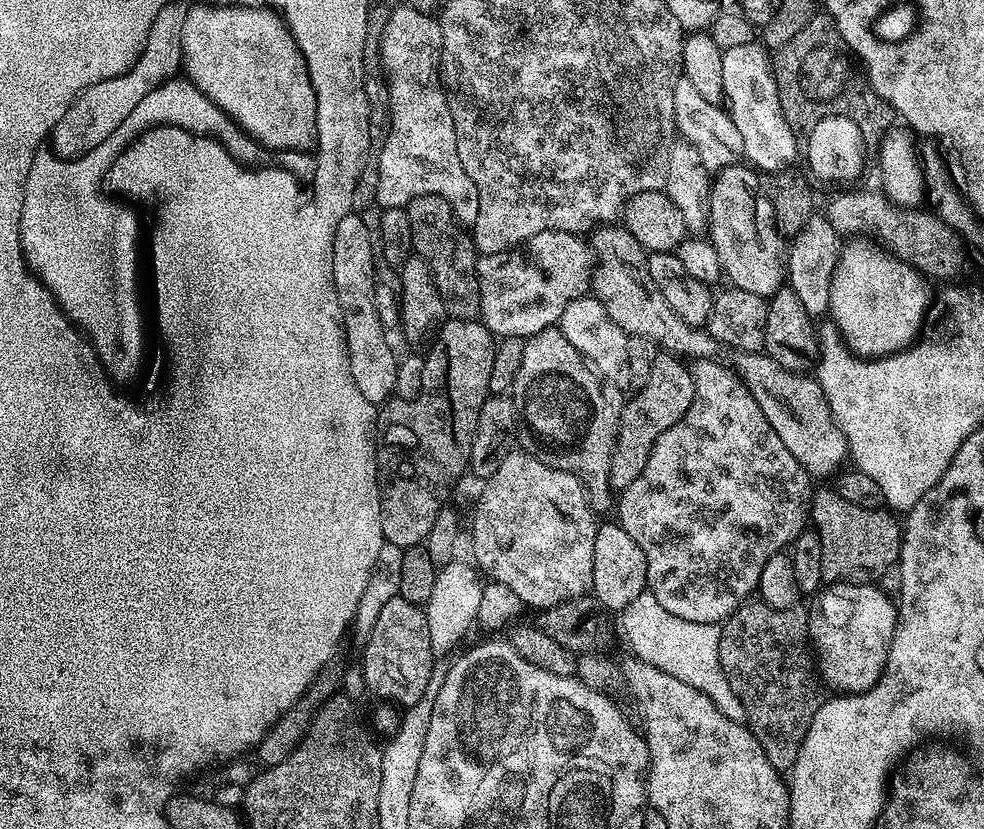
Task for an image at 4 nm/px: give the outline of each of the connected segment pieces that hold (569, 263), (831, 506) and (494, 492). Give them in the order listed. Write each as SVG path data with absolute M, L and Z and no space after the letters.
M543 232L528 241L524 252L503 256L480 256L476 273L479 276L480 318L495 337L527 339L542 330L553 327L559 321L562 310L579 296L587 296L594 288L594 252L583 244L574 232Z
M835 487L820 488L810 496L810 524L821 542L821 574L828 582L870 584L897 567L902 524L883 507L854 506L836 493Z
M514 450L510 454L506 454L502 466L498 466L498 471L489 480L484 481L484 489L480 496L474 500L474 506L476 509L472 512L470 531L473 536L474 553L477 559L476 568L485 577L488 575L489 581L502 586L510 586L510 590L514 590L514 594L518 594L518 598L524 606L536 608L535 610L553 608L564 600L575 600L583 597L591 589L592 575L594 574L594 538L598 527L598 516L588 505L588 493L584 491L584 484L577 476L566 470L558 470L554 466L546 466L546 462L539 461L538 458L528 452Z

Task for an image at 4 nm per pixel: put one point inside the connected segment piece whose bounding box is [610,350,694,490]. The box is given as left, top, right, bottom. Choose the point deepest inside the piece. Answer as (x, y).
(664, 399)

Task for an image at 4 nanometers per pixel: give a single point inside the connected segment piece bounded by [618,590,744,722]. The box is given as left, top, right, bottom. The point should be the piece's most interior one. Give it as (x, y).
(688, 651)

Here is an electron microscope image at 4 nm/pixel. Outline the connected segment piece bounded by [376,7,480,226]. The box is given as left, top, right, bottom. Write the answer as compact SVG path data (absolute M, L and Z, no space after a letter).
M409 8L391 9L392 17L382 25L383 31L383 58L387 59L388 68L392 71L392 113L395 113L394 123L388 128L388 135L392 140L386 138L386 146L382 146L382 158L378 165L380 171L380 181L376 184L376 200L384 208L400 208L407 209L408 203L419 196L441 196L446 198L446 202L450 202L450 206L454 210L457 220L465 226L471 226L476 223L478 214L480 213L480 203L478 202L478 186L474 186L474 182L470 182L470 178L466 174L466 170L462 170L462 162L458 162L458 142L456 141L456 131L454 130L454 118L450 114L450 106L448 105L449 95L442 83L440 75L440 51L442 50L442 26L439 19L435 15L419 12L418 10L410 10Z

